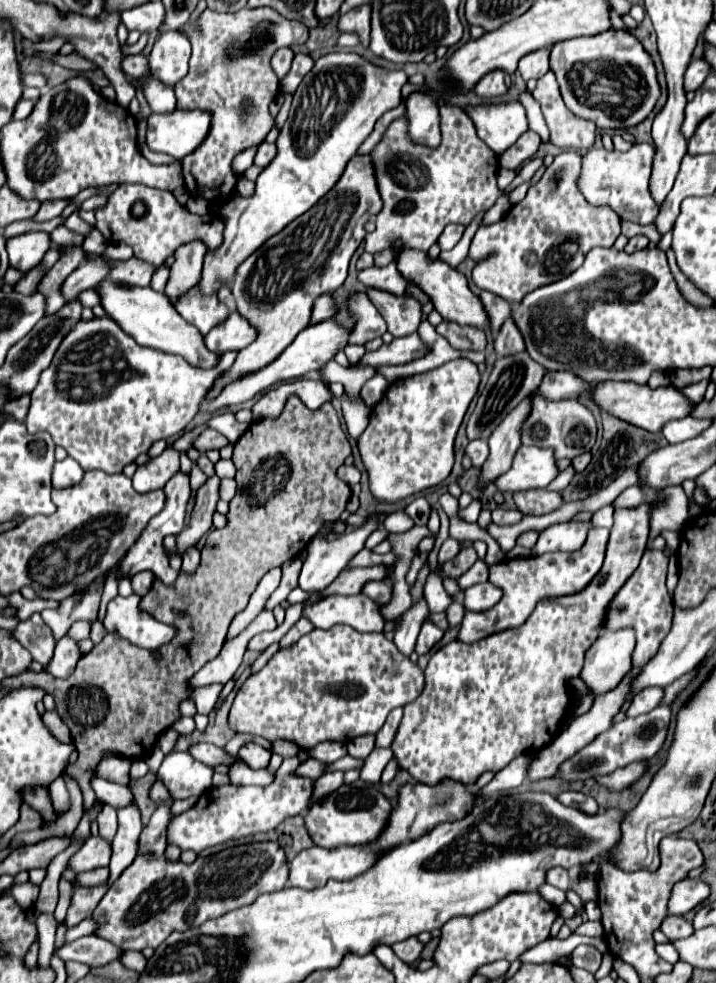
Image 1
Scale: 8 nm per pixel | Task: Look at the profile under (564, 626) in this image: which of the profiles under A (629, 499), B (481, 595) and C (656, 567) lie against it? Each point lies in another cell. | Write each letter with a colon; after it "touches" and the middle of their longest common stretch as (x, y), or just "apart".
A: touches (629, 507)
B: apart
C: touches (621, 587)

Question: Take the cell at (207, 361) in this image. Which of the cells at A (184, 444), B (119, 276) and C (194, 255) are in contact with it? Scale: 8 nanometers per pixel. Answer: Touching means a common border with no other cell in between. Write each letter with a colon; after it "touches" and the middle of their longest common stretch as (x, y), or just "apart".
A: apart
B: touches (126, 285)
C: touches (167, 298)

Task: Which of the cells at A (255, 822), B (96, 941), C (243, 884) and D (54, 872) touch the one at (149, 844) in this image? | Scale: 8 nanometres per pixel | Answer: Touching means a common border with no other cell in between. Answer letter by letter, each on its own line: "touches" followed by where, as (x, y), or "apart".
A: touches (167, 830)
B: apart
C: touches (151, 853)
D: apart

